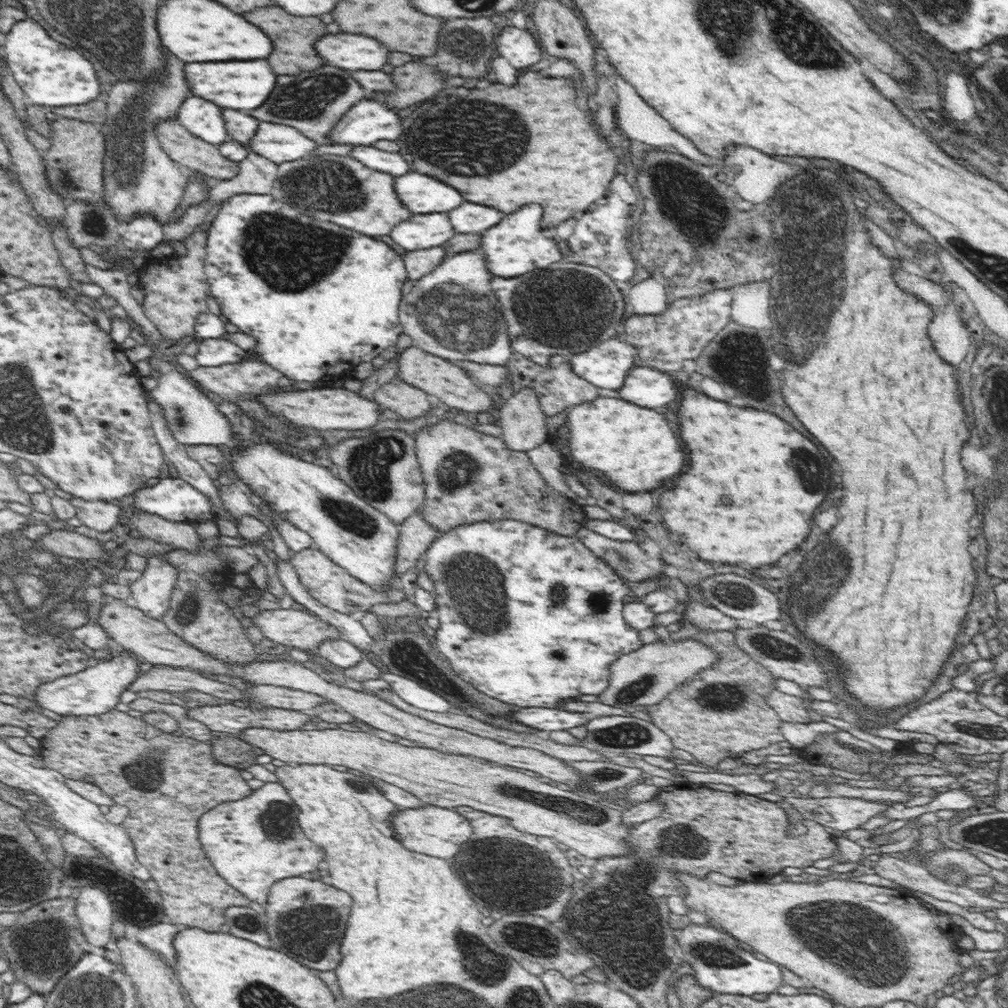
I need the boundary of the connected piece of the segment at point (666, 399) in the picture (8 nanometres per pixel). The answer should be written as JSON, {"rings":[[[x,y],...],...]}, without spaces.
{"rings":[[[635,366],[626,374],[624,386],[620,390],[600,390],[599,395],[606,398],[624,399],[626,402],[634,402],[634,404],[646,406],[646,408],[660,408],[660,406],[676,402],[680,396],[680,389],[670,373],[662,372],[654,367]]]}

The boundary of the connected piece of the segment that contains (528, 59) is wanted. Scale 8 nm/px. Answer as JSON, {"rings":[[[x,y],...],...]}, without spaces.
{"rings":[[[503,28],[494,42],[500,57],[506,58],[511,66],[526,68],[542,62],[542,46],[533,30]]]}

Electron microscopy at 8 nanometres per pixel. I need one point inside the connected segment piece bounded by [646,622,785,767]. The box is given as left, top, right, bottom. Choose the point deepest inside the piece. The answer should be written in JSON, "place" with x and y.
{"place":[721,711]}

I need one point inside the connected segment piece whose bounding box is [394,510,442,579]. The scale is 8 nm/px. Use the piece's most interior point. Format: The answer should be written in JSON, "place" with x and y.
{"place":[416,536]}

